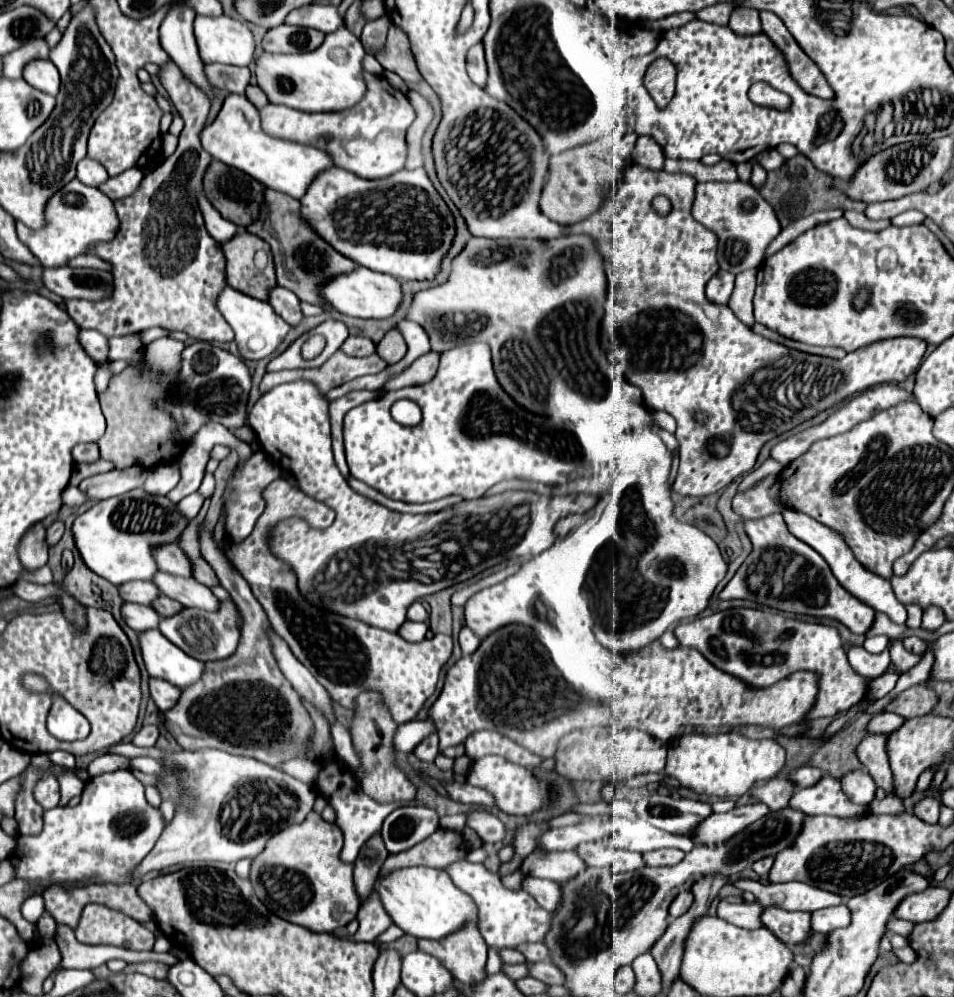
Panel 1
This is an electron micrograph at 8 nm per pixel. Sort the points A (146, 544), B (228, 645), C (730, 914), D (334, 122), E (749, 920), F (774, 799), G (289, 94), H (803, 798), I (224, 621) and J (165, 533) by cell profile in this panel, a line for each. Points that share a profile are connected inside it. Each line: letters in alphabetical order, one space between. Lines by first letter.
A J
B I
C E
D
F
G
H

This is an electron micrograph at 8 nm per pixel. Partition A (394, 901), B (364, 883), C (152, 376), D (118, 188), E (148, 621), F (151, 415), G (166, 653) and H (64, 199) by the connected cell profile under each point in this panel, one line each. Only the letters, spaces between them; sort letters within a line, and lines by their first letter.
A
B
C F
D
E
G
H

